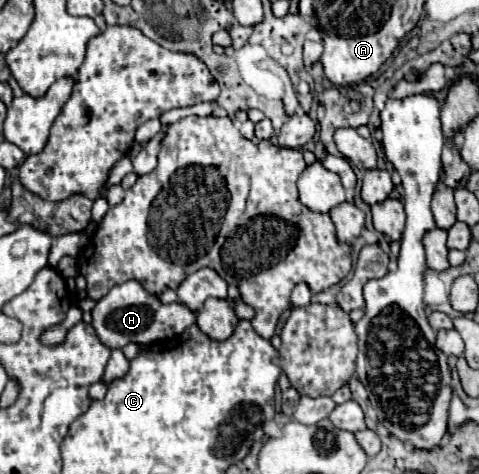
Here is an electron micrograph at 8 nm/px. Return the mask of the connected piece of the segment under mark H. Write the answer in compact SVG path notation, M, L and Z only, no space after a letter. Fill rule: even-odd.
M126 281L122 285L112 287L108 295L104 295L92 311L92 327L96 329L100 341L110 349L122 349L128 343L146 345L154 341L172 339L194 323L196 317L186 305L182 303L164 305L158 299L158 295L148 293L138 281Z

